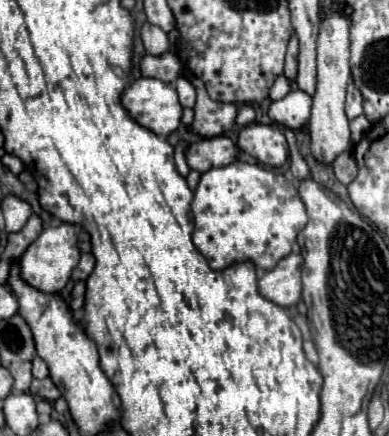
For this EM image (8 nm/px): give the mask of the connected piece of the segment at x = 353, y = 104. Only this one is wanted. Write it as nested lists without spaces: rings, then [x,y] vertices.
[[[350,83],[350,85],[348,85],[346,115],[348,115],[348,119],[350,119],[350,121],[362,115],[362,95],[360,95],[360,91],[354,87],[354,83]]]

